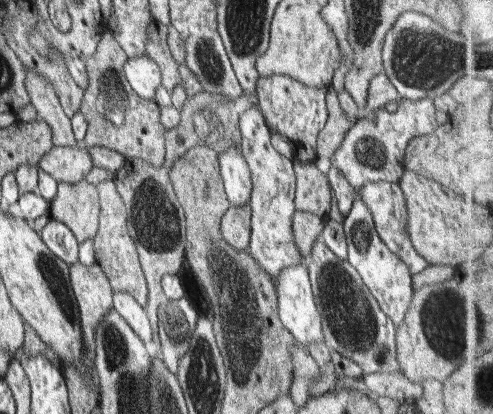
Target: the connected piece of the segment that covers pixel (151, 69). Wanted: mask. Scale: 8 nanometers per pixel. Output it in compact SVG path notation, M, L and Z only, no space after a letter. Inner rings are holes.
M147 55L128 58L124 65L125 80L145 100L154 100L161 84L160 67Z

